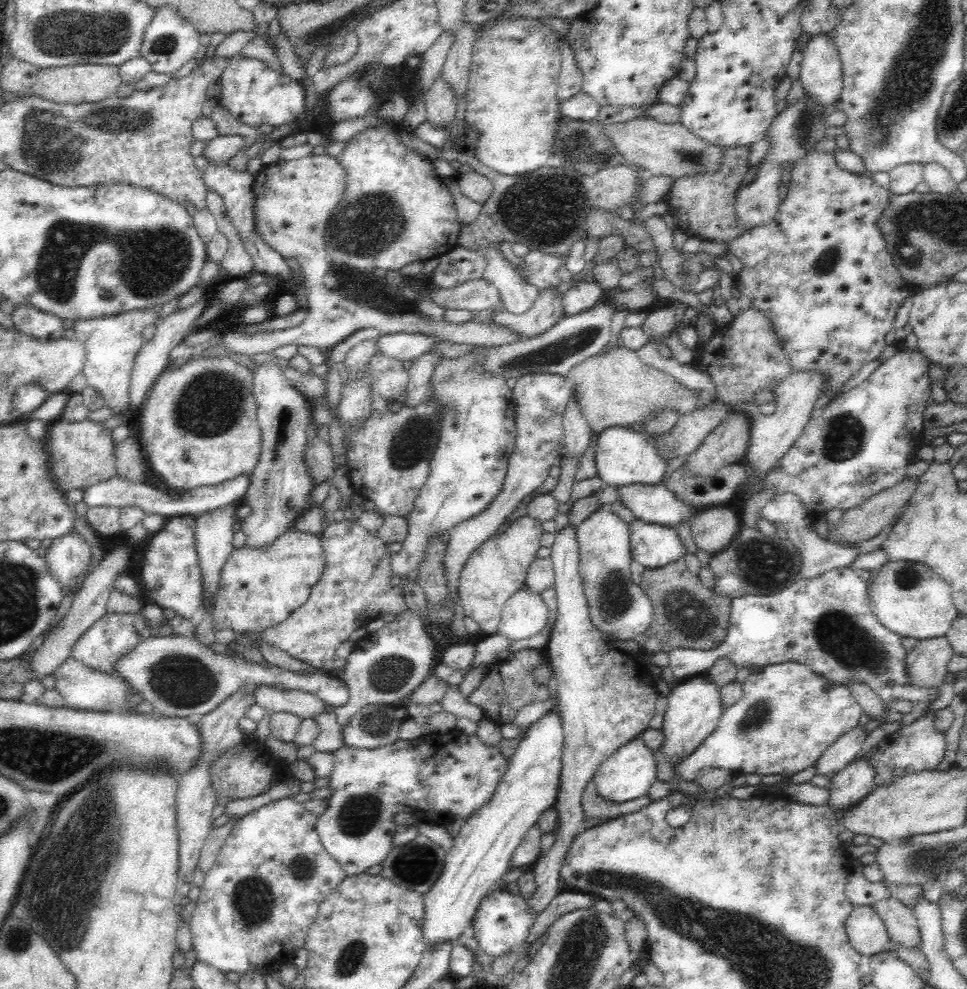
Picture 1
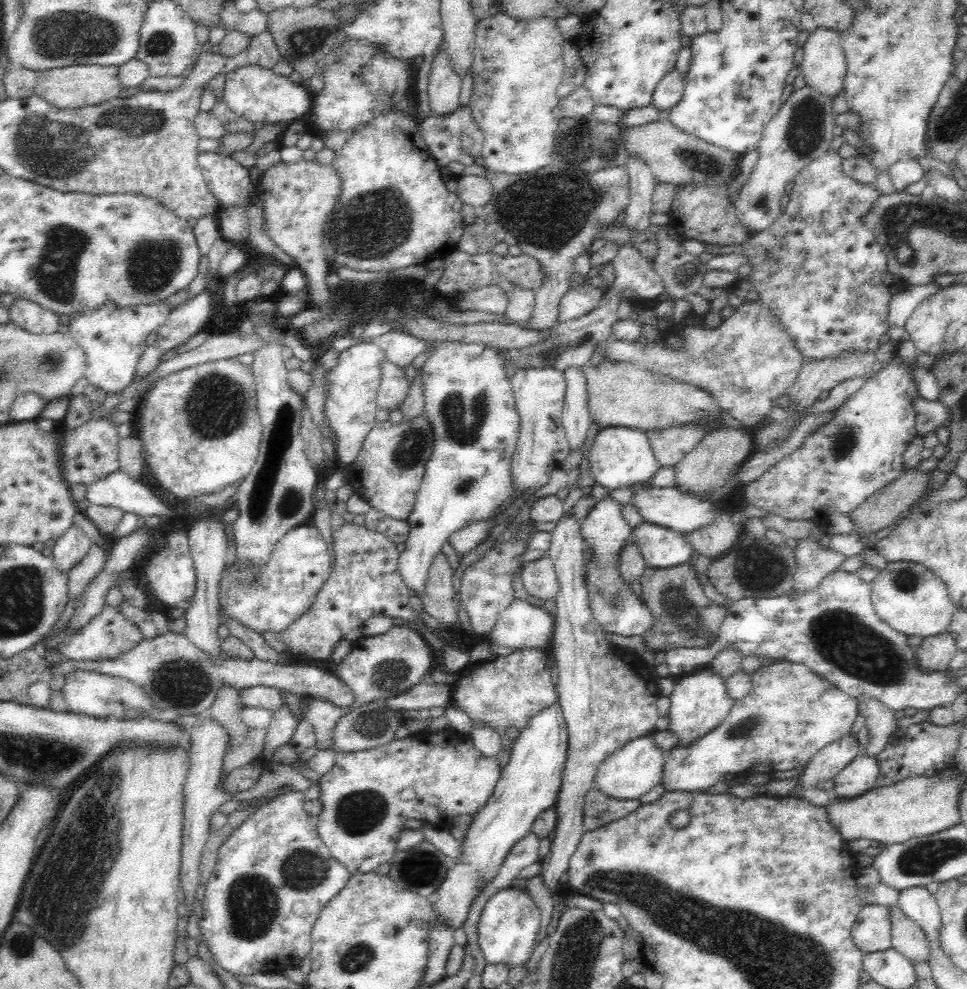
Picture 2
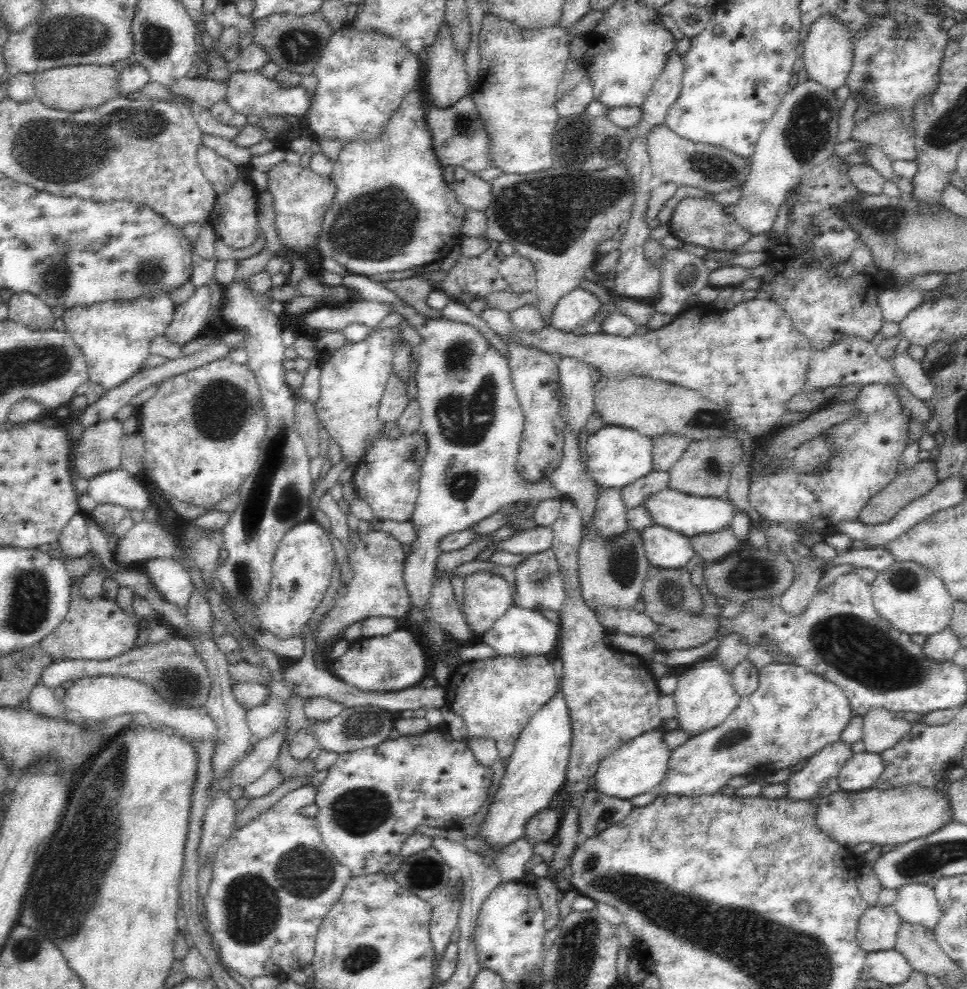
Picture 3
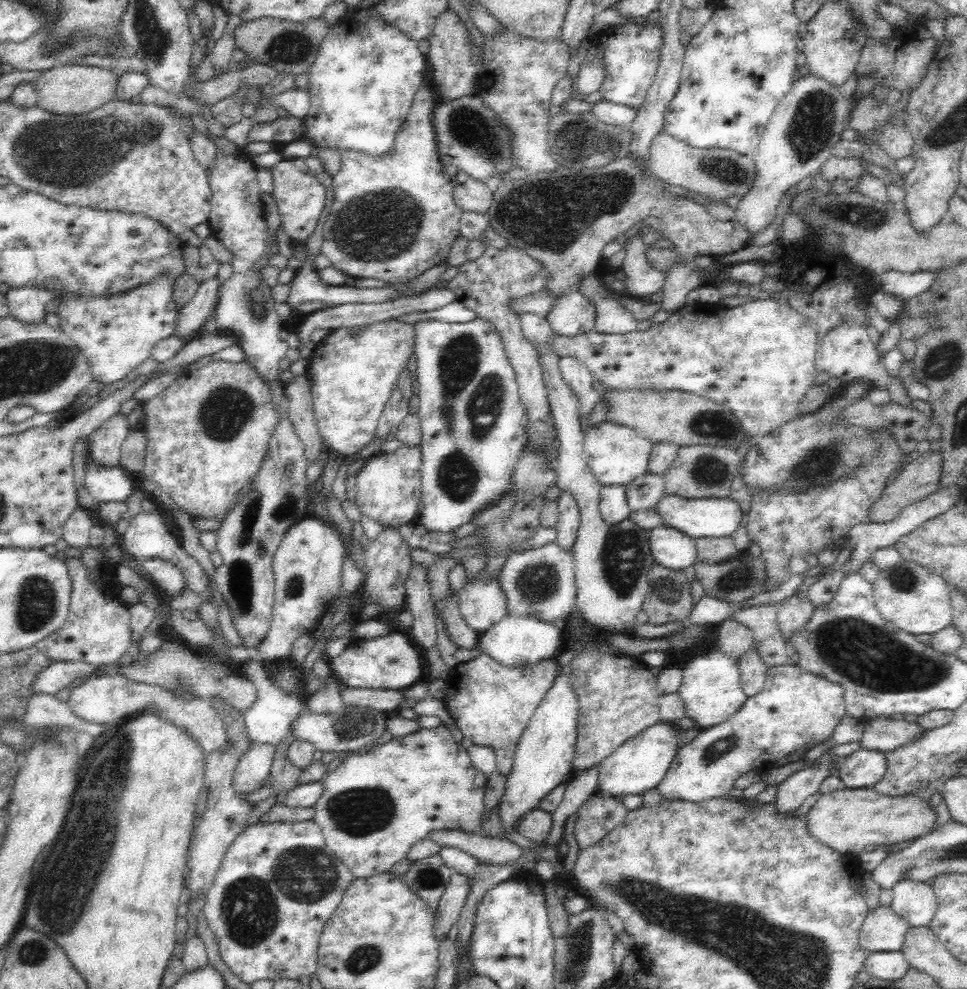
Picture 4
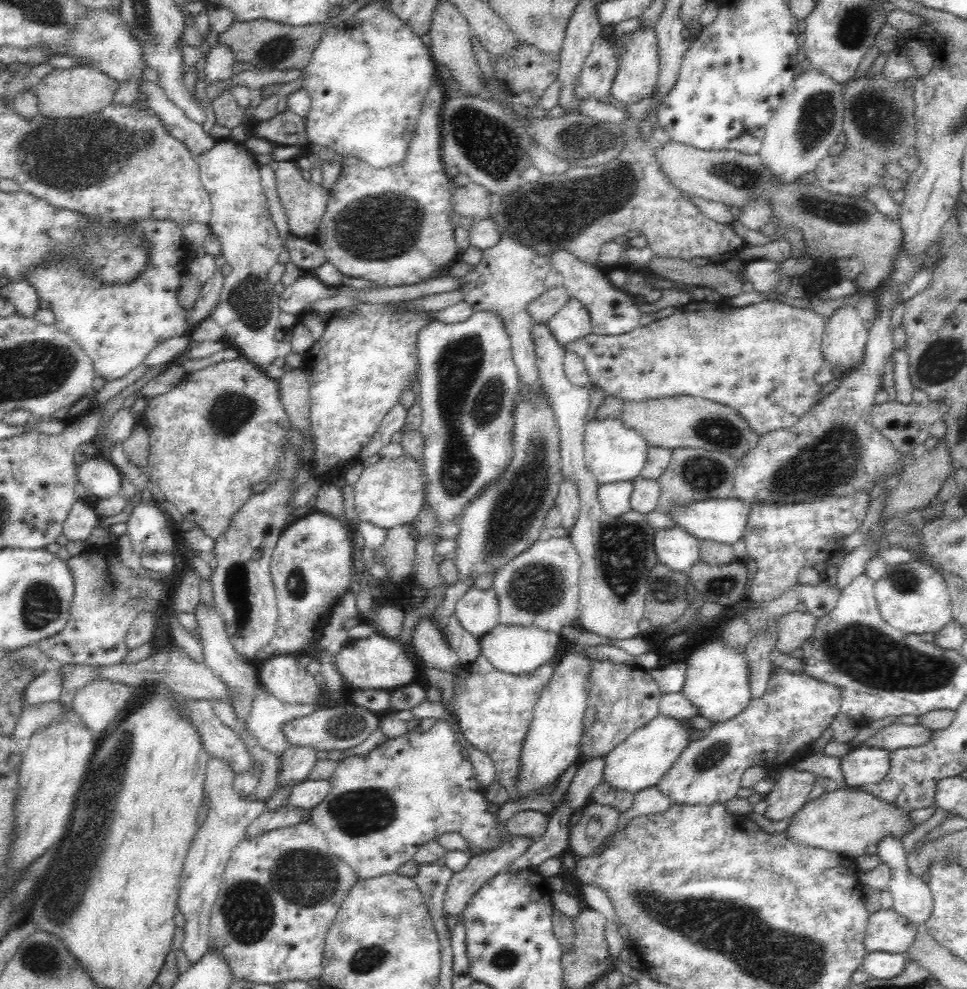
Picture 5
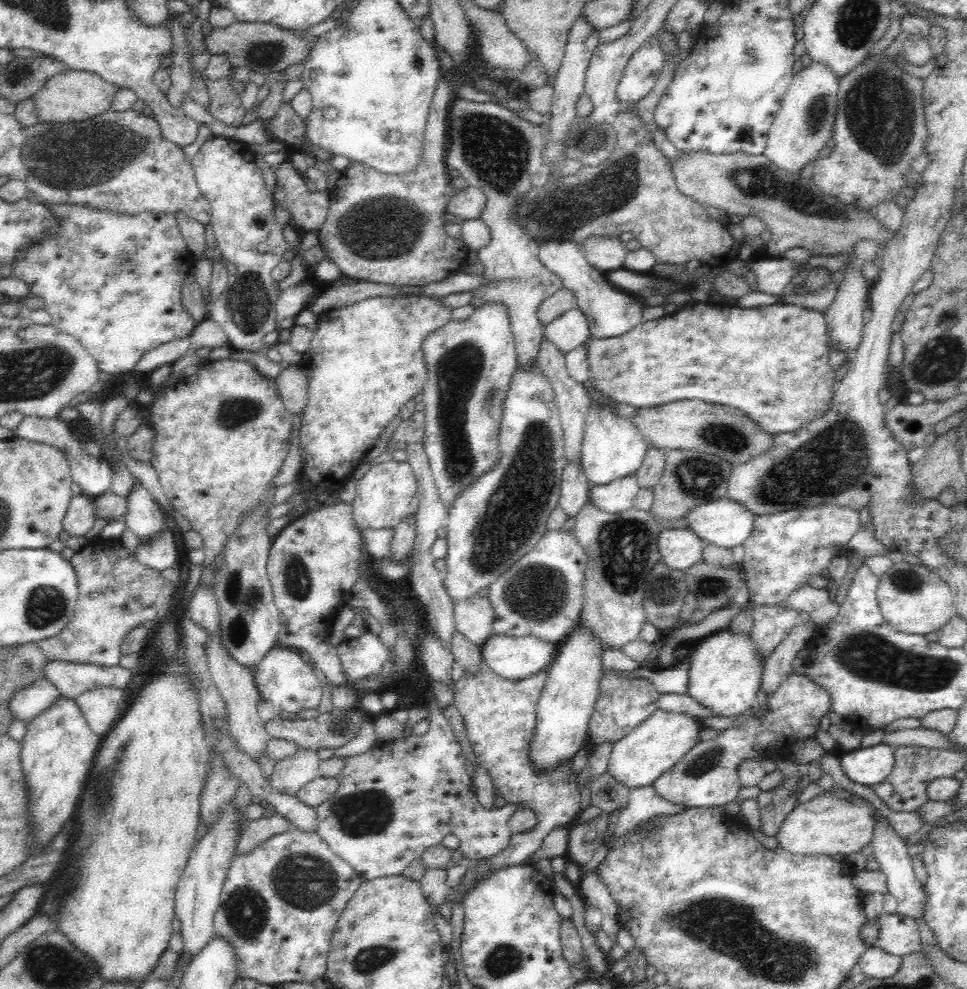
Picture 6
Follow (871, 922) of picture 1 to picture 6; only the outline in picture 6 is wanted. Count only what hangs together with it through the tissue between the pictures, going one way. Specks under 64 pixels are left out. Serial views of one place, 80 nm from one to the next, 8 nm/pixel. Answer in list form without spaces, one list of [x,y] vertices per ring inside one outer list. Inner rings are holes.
[[[896,912],[879,916],[877,921],[880,925],[880,936],[875,940],[874,947],[883,948],[897,957],[921,950],[922,944],[915,919]]]

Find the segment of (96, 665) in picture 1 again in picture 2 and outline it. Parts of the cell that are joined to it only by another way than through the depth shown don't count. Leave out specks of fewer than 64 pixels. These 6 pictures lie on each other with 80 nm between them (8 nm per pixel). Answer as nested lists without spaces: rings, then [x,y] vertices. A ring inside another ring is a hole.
[[[105,603],[100,610],[87,624],[81,625],[81,628],[72,629],[70,624],[66,624],[44,638],[41,643],[48,652],[56,652],[61,659],[104,661],[117,658],[144,639],[138,626],[128,621],[118,607]]]

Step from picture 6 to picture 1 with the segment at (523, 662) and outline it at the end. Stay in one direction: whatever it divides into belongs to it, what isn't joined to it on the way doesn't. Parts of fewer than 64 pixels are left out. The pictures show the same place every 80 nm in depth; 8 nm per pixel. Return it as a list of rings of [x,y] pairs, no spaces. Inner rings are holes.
[[[528,587],[518,589],[504,605],[496,634],[511,642],[530,639],[548,625],[548,608]]]

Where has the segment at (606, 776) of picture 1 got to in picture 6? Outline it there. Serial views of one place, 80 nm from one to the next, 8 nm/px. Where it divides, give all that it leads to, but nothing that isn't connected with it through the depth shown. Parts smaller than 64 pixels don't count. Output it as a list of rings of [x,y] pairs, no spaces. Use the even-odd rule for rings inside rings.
[[[660,707],[656,708],[632,732],[614,742],[607,771],[628,788],[652,784],[663,772],[680,762],[696,744],[700,744],[700,733],[704,728],[702,720],[687,712],[666,712]]]

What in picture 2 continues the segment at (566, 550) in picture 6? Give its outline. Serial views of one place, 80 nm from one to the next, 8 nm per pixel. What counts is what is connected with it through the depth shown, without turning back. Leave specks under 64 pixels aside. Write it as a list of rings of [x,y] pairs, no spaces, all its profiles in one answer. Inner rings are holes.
[[[544,554],[536,560],[526,562],[520,570],[520,576],[528,596],[540,600],[553,600],[559,594],[559,580],[552,559]]]

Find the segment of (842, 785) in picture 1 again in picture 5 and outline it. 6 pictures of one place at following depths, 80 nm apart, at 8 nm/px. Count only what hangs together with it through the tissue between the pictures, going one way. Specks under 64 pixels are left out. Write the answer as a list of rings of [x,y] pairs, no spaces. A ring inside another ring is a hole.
[[[865,746],[851,749],[840,758],[841,769],[850,786],[873,786],[890,770],[890,752],[884,748]]]

